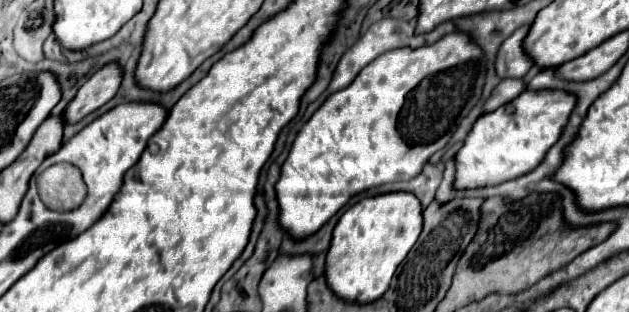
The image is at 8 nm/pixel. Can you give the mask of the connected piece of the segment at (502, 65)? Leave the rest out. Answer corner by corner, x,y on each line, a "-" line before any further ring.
523,25
519,27
499,49
499,55
497,55
497,73
501,79
507,79
507,77
523,77
531,67
533,67
533,59
529,55
525,55
525,49
523,49
523,41
529,33
529,27
531,25

